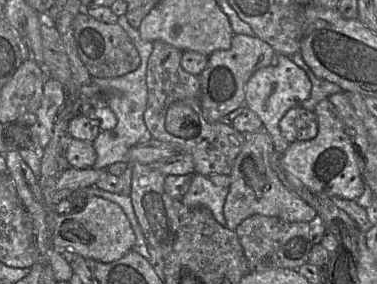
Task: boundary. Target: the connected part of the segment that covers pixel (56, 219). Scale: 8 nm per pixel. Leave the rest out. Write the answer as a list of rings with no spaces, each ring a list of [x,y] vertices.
[[[97,196],[87,200],[83,210],[71,214],[48,211],[46,224],[56,249],[72,250],[85,259],[112,262],[133,250],[136,236],[123,209],[116,203]]]

